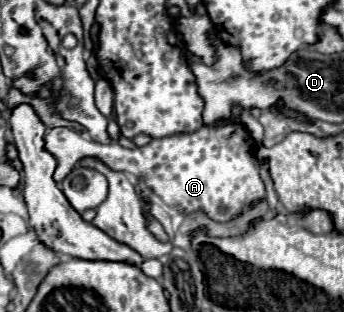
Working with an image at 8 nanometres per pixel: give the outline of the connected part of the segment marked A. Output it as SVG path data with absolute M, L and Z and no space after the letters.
M233 121L203 125L195 133L153 139L149 145L139 149L125 149L117 141L111 145L101 145L97 141L89 143L89 139L83 139L81 133L69 127L47 129L43 139L47 151L57 159L53 175L55 183L61 183L83 157L95 157L113 171L127 171L143 179L143 183L151 187L153 193L157 193L169 207L181 213L203 209L215 221L231 219L245 205L265 195L255 155L251 153L251 137L243 125Z

